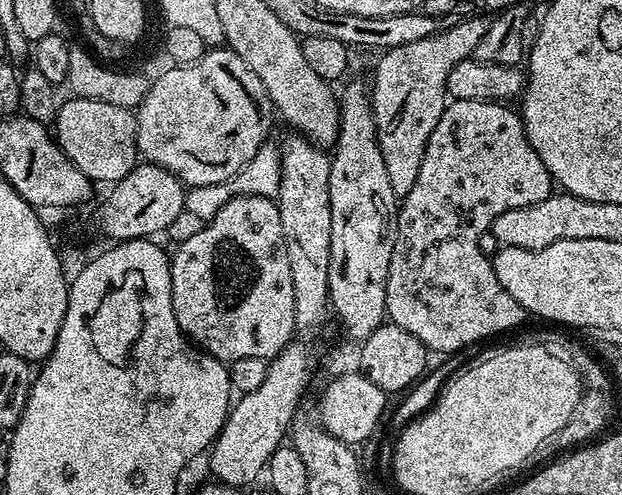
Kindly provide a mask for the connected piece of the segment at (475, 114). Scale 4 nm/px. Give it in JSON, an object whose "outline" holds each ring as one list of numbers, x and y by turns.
{"outline":[[452,99,438,117,434,133,430,133,414,189,398,203,394,253,390,253,390,273,386,277,386,315,406,333,414,333,432,353,460,351,487,335,512,331,526,319,524,306,502,289,491,258,480,252,480,234,491,228,498,213,534,205,554,191,546,165,526,137,524,122,508,107,500,101]]}

